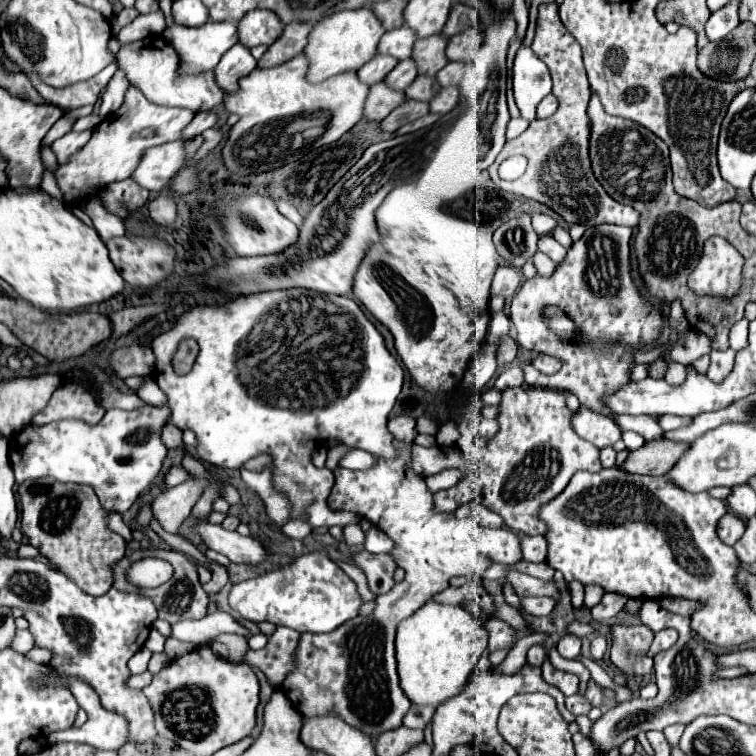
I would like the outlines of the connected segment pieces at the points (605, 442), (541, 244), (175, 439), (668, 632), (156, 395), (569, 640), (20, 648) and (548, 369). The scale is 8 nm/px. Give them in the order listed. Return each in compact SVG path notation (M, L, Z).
M580 407L580 411L574 415L572 425L574 425L574 431L582 439L590 441L598 449L614 445L620 439L620 433L622 433L620 427L612 419L602 417L600 413L594 413L586 407Z
M542 235L540 241L538 241L538 249L542 253L546 253L554 263L562 261L562 257L566 255L566 249L552 237L552 235Z
M170 421L162 427L162 441L168 449L180 449L182 447L182 431L172 425Z
M672 628L664 629L664 631L658 631L646 655L648 655L648 657L654 657L654 655L658 655L660 651L670 649L670 647L676 643L676 639L678 639L678 631Z
M148 379L144 383L144 387L138 389L138 397L144 399L148 405L156 405L156 407L164 407L168 403L168 397L164 395L164 391L156 385L154 379Z
M564 635L558 641L558 653L566 659L576 659L580 653L580 637L576 635Z
M16 631L16 637L12 641L12 649L18 653L28 653L30 649L36 647L36 641L32 637L32 633L28 631Z
M538 355L536 359L532 359L532 365L544 375L554 375L560 369L560 361L556 357L546 357L546 355Z

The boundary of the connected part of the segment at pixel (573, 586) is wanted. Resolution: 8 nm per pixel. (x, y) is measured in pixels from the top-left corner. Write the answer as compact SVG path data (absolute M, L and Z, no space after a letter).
M572 581L568 587L570 587L570 595L572 595L572 605L574 605L574 607L582 607L584 585L582 585L580 581Z

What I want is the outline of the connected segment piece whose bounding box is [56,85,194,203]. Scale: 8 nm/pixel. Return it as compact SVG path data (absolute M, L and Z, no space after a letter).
M130 85L124 95L122 107L116 113L108 115L92 131L90 141L78 153L74 153L70 163L58 167L56 179L58 179L62 193L66 195L66 201L78 203L84 197L98 193L100 189L104 189L106 185L114 181L132 177L132 173L142 161L144 151L154 145L168 143L168 141L180 141L182 131L192 121L192 117L194 113L190 109L160 107L160 105L150 103L136 85Z

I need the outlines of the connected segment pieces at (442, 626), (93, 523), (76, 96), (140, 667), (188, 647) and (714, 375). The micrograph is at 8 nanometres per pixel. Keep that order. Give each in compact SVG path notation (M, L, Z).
M428 601L412 617L398 625L396 661L400 685L412 703L438 707L446 697L454 697L466 687L466 681L476 667L480 655L488 647L488 631L462 605L442 605Z
M42 477L22 483L18 487L18 497L22 503L22 533L28 537L30 545L38 547L54 567L72 577L82 591L104 595L114 583L114 565L126 555L126 541L108 527L108 511L100 505L94 489L90 489L90 485L60 483L50 477Z
M110 63L106 69L102 69L98 75L94 75L90 81L76 83L66 89L54 89L54 87L46 85L36 73L28 73L28 79L46 103L60 107L62 111L68 111L68 109L76 109L82 105L94 105L100 99L102 91L106 89L106 85L116 69L118 69L118 65Z
M144 647L144 649L140 649L134 657L130 657L130 661L128 661L128 669L130 669L130 673L144 673L146 671L146 665L148 665L148 661L150 661L150 651Z
M166 639L166 645L164 645L164 653L174 659L178 655L184 655L188 651L192 651L194 645L192 643L184 643L184 641L176 641L176 639Z
M726 349L726 351L712 351L710 353L710 369L708 369L708 379L712 381L722 381L730 369L734 365L734 351Z

